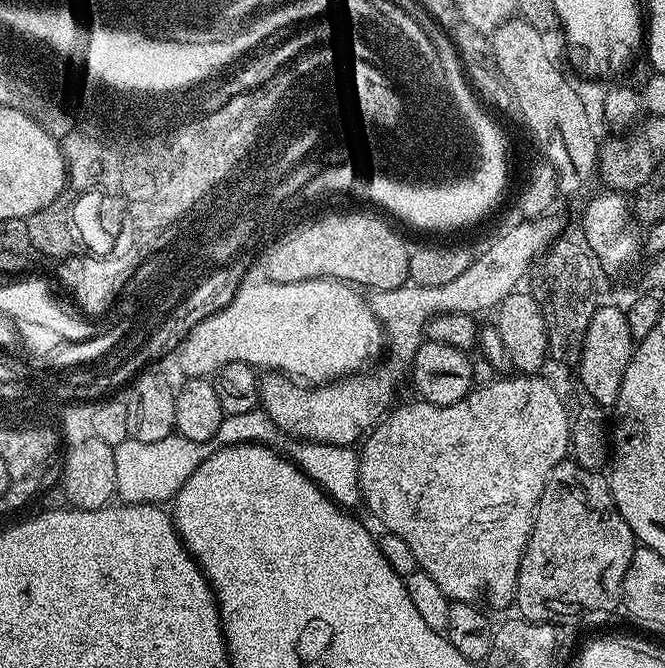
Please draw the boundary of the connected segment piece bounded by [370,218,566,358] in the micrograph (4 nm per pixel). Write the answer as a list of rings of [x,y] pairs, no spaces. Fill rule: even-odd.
[[[543,218],[539,220],[523,220],[513,228],[508,228],[501,234],[497,240],[492,240],[484,248],[484,253],[475,260],[469,259],[466,270],[458,278],[451,279],[450,282],[442,286],[405,286],[386,290],[385,292],[376,292],[373,299],[370,300],[370,307],[377,321],[382,325],[382,332],[385,337],[392,339],[392,344],[400,352],[405,352],[405,357],[411,358],[418,350],[422,342],[422,337],[426,332],[426,325],[437,313],[445,312],[466,312],[477,314],[484,312],[487,308],[495,309],[507,298],[511,292],[517,291],[521,287],[520,279],[529,275],[530,269],[536,263],[538,257],[547,252],[550,245],[557,240],[562,232],[565,231],[566,224],[560,220],[550,220],[552,218]]]

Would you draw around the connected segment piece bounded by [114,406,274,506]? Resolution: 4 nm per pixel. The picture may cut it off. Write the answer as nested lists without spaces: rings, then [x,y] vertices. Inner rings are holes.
[[[263,407],[252,408],[246,414],[230,414],[218,426],[215,440],[194,442],[194,438],[186,438],[173,434],[160,439],[159,442],[138,442],[131,438],[123,440],[114,449],[114,474],[116,475],[116,496],[126,504],[163,505],[163,500],[171,501],[182,490],[182,486],[210,458],[218,445],[250,444],[253,442],[271,441],[274,425],[264,413]]]

